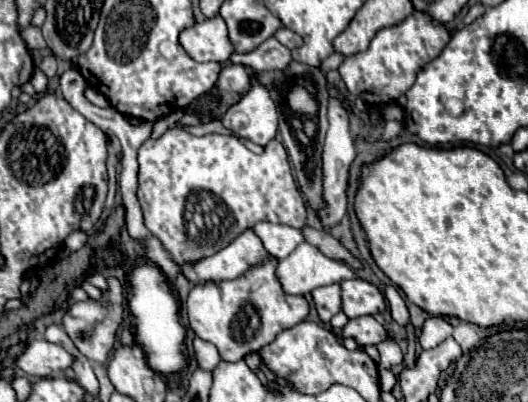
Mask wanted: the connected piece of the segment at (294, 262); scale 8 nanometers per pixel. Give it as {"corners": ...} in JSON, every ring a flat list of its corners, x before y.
{"corners":[[300,243,286,259,278,263,276,275,286,293,308,295,310,291,342,283,344,279,360,279,352,267,342,261,328,259,310,243]]}

